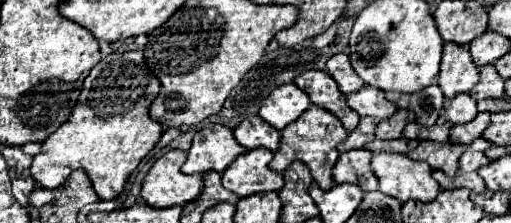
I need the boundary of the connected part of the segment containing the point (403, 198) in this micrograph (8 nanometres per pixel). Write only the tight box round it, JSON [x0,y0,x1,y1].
[372,152,440,204]

